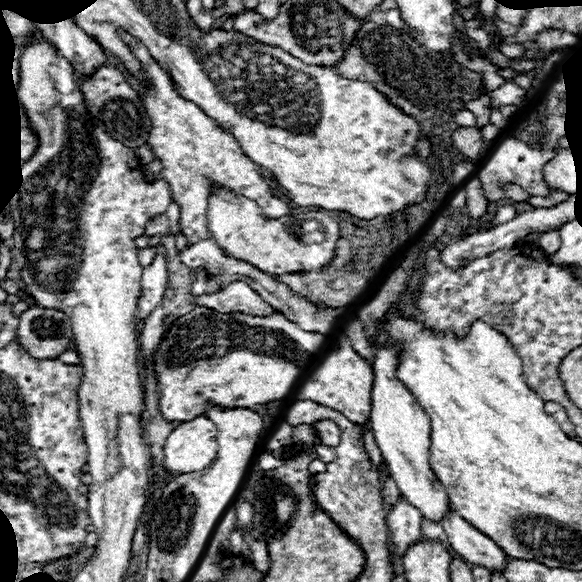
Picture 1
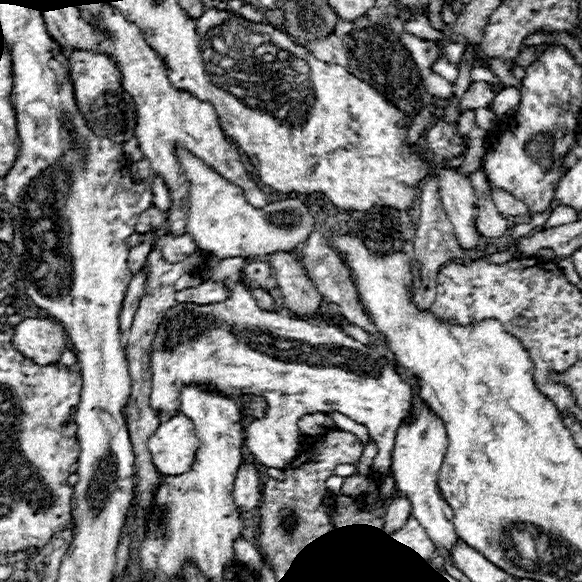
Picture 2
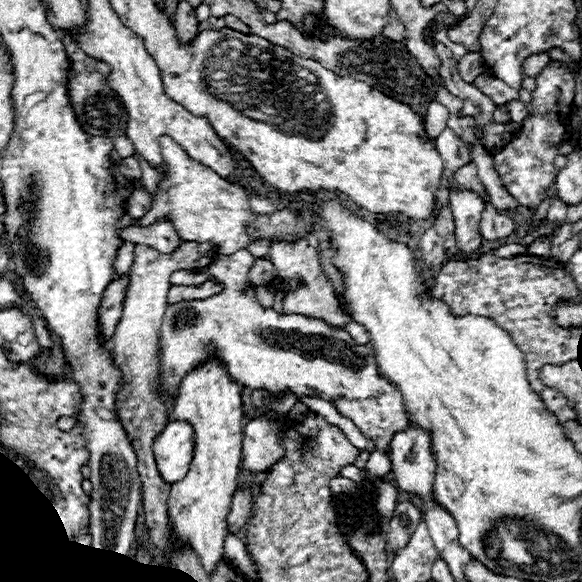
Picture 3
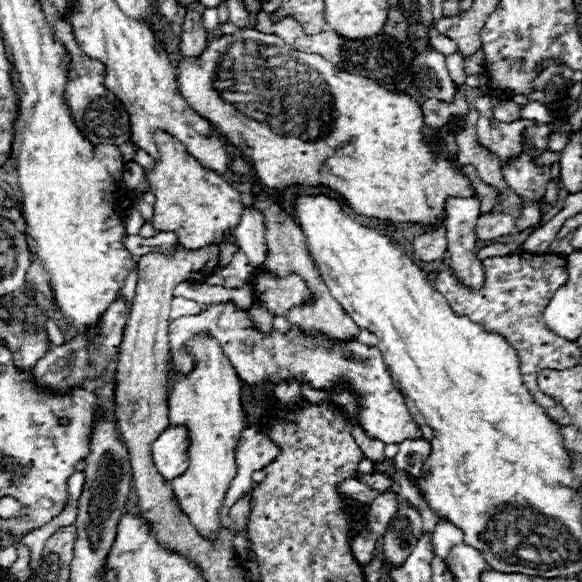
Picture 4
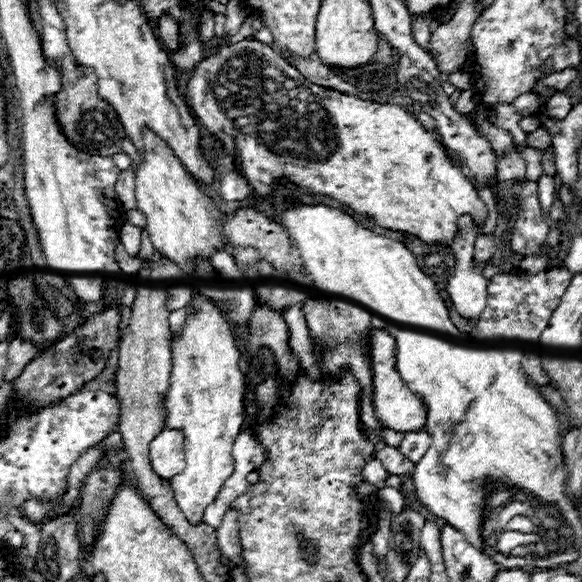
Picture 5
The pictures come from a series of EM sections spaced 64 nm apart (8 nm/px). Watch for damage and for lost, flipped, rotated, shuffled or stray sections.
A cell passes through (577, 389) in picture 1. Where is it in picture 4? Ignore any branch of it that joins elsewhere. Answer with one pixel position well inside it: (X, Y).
(570, 387)

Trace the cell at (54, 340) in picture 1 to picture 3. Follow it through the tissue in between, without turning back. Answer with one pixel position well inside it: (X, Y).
(14, 332)

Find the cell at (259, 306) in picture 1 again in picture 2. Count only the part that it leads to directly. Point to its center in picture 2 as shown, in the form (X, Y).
(209, 292)

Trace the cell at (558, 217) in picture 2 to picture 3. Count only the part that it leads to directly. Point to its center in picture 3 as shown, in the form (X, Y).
(558, 210)

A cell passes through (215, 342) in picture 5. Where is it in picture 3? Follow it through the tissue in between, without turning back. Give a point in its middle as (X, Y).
(199, 511)

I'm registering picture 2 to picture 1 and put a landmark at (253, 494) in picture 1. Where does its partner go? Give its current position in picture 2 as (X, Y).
(264, 509)

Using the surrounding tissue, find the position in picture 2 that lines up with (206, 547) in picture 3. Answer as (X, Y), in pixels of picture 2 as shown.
(207, 538)

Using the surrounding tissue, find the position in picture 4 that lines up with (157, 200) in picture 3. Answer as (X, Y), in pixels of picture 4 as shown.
(164, 208)

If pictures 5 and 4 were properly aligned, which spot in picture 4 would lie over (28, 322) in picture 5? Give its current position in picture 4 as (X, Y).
(26, 333)

